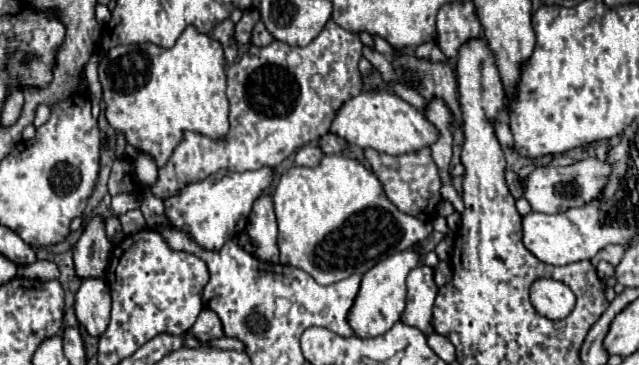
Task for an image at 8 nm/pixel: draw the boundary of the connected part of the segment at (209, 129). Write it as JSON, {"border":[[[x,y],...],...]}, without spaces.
{"border":[[[188,26],[182,36],[178,38],[178,42],[172,46],[172,48],[160,48],[156,44],[120,44],[116,48],[112,48],[98,64],[98,78],[100,78],[100,84],[102,84],[102,100],[106,102],[106,118],[110,122],[110,126],[114,130],[120,130],[126,138],[126,142],[130,146],[134,146],[136,150],[148,154],[150,158],[156,160],[156,166],[158,168],[164,168],[174,152],[174,148],[182,142],[182,136],[184,136],[184,130],[192,130],[196,134],[202,134],[202,136],[208,136],[210,140],[222,140],[226,134],[228,134],[228,128],[230,128],[230,120],[228,120],[228,114],[230,114],[230,104],[228,104],[228,98],[226,98],[226,74],[224,74],[224,52],[220,48],[220,42],[212,40],[210,36],[206,34],[200,34],[196,32],[192,26]]]}

